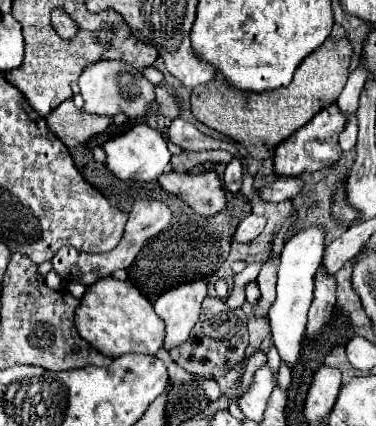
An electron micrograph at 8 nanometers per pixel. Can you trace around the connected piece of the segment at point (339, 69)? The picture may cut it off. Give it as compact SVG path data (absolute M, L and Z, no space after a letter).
M328 36L326 42L316 52L306 56L304 62L296 68L290 86L260 94L256 92L248 94L238 88L232 88L226 80L218 78L192 90L190 98L192 114L196 116L198 122L242 144L252 158L256 160L272 158L280 142L284 142L290 134L302 128L316 112L320 112L324 106L332 104L338 98L348 80L350 56L352 44L348 38Z

